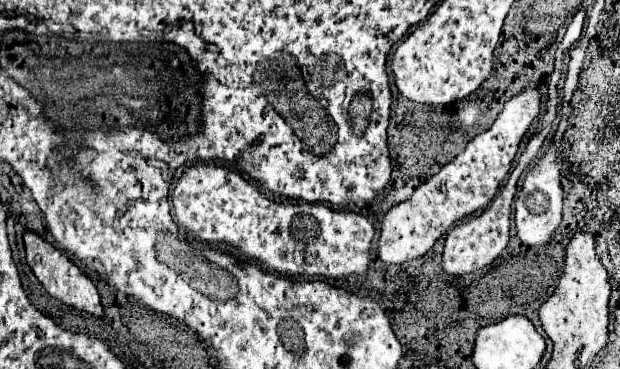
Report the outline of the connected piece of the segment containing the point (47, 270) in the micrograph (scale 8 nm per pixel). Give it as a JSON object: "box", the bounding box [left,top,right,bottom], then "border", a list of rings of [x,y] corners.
{"box":[23,232,103,316],"border":[[[25,232],[23,234],[23,244],[25,244],[25,254],[27,254],[27,264],[31,266],[33,274],[37,276],[37,280],[43,284],[43,288],[51,296],[59,298],[61,302],[65,302],[69,306],[85,310],[89,314],[95,314],[95,316],[103,314],[99,292],[97,292],[95,284],[65,256],[65,252],[57,250],[53,244],[43,240],[37,232]]]}

